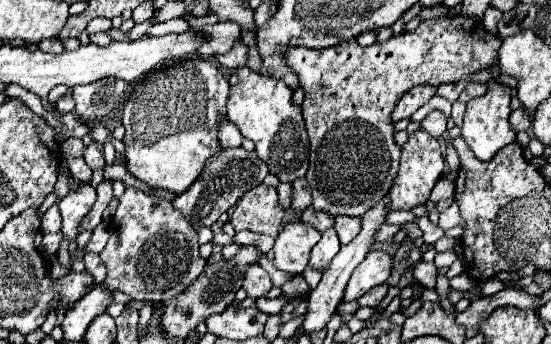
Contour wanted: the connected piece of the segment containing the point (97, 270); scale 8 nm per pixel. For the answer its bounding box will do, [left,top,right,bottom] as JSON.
[84,252,106,284]

